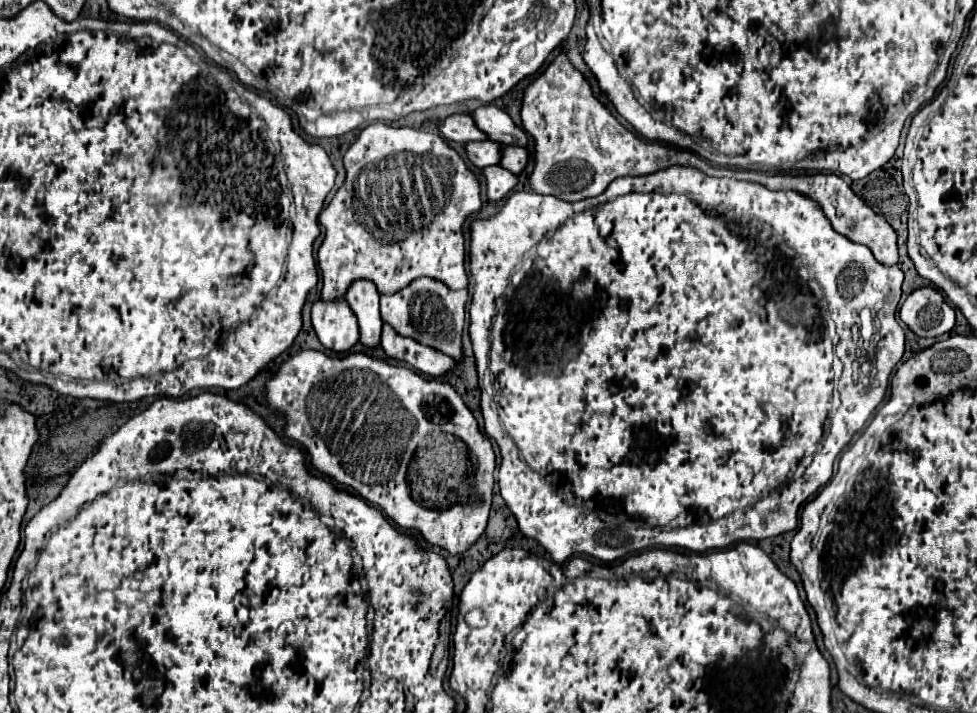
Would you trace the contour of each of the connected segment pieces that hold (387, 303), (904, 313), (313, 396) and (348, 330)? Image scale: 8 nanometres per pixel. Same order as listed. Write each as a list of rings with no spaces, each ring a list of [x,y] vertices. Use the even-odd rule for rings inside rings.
[[[426,276],[412,280],[406,288],[390,296],[380,296],[382,320],[388,322],[400,336],[410,336],[430,348],[436,348],[450,358],[460,358],[462,330],[464,330],[464,304],[468,300],[468,290],[452,290],[440,280],[430,280]]]
[[[932,286],[916,288],[902,304],[900,318],[916,336],[932,338],[952,330],[954,310],[944,302],[942,294]]]
[[[302,350],[296,356],[288,358],[280,364],[280,368],[266,380],[266,402],[274,410],[274,414],[284,418],[284,434],[286,438],[302,444],[310,456],[312,466],[324,476],[334,478],[336,482],[350,486],[358,496],[376,504],[394,524],[402,530],[414,530],[432,546],[440,546],[448,554],[456,556],[466,552],[486,530],[488,514],[492,506],[492,486],[494,486],[494,468],[496,456],[492,452],[490,440],[478,430],[478,422],[454,390],[450,382],[424,378],[410,368],[392,366],[386,360],[376,356],[354,352],[348,356],[326,356],[318,350]],[[434,430],[442,430],[454,436],[464,438],[470,452],[476,456],[478,470],[474,480],[476,502],[458,502],[446,510],[430,510],[412,500],[410,488],[406,482],[406,470],[410,458],[418,446],[418,442]]]
[[[316,300],[312,306],[312,326],[324,344],[334,352],[346,352],[358,342],[358,320],[346,300]]]

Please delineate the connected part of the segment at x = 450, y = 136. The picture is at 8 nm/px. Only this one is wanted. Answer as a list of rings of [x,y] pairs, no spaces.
[[[452,114],[438,124],[438,132],[452,142],[466,144],[472,140],[486,140],[486,134],[478,130],[474,120],[468,114]]]

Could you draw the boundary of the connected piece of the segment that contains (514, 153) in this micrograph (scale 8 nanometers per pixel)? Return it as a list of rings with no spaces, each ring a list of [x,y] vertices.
[[[502,146],[502,160],[500,166],[510,170],[512,174],[518,174],[524,170],[528,162],[528,150],[522,146]]]

